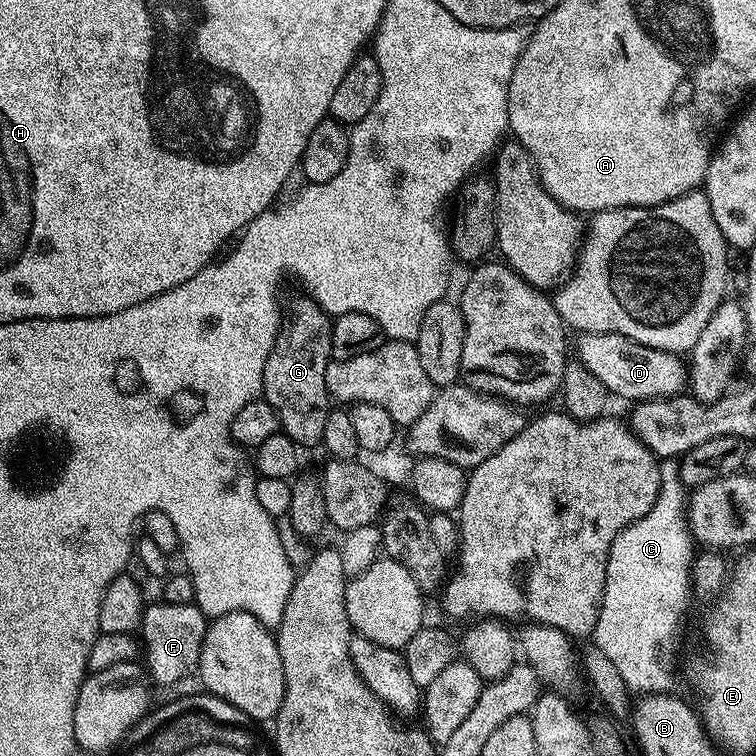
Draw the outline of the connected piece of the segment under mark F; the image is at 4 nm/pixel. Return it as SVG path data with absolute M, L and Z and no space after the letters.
M194 602L149 603L144 609L144 616L140 619L138 629L138 636L142 641L142 660L144 656L143 663L146 665L147 675L160 684L176 684L191 668L193 671L200 663L202 642L208 633L209 623L209 617L205 616L203 610Z

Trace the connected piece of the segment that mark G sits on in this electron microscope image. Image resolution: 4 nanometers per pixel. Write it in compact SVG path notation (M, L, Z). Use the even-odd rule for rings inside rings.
M305 302L292 312L292 321L285 323L276 337L276 345L272 348L270 358L266 360L264 371L264 395L262 399L276 411L280 419L280 431L288 436L301 449L307 450L323 445L322 433L326 427L326 418L330 411L330 397L326 390L326 366L332 359L332 320L328 313L317 307L316 304Z

